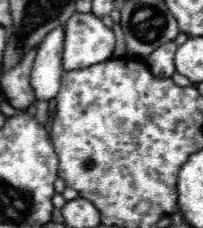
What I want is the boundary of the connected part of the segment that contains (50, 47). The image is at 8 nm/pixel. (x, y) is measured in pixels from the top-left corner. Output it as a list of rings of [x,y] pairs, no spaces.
[[[55,28],[43,38],[43,42],[37,48],[37,58],[31,70],[31,88],[35,100],[51,100],[59,92],[59,82],[63,74],[63,34],[63,28]]]

